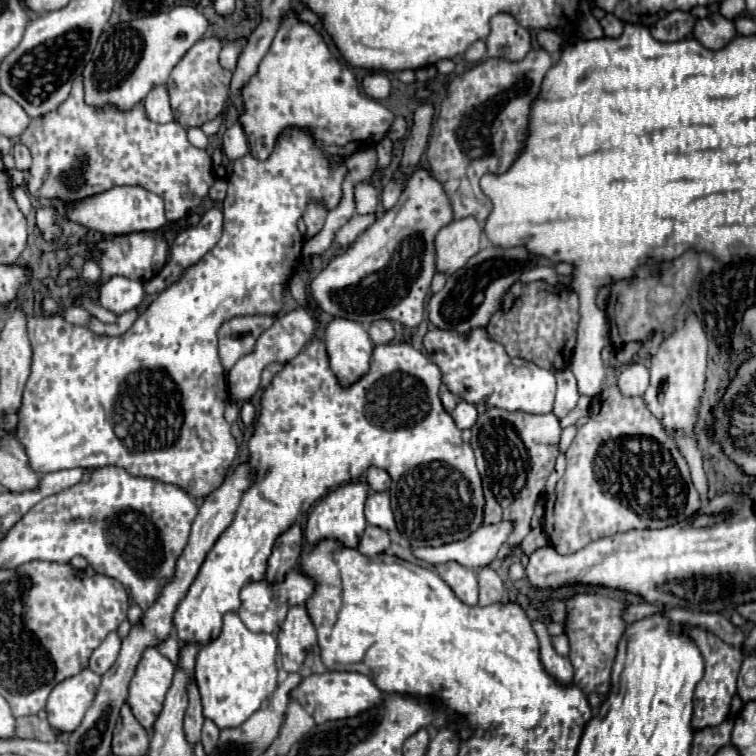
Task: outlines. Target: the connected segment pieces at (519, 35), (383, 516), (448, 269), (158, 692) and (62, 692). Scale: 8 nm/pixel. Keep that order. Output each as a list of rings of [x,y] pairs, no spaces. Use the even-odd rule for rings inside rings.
[[[508,13],[494,15],[490,25],[492,33],[486,39],[488,55],[506,61],[522,61],[530,51],[530,33]]]
[[[372,493],[366,501],[366,521],[384,531],[396,527],[394,513],[390,507],[390,499],[386,493]]]
[[[472,217],[452,221],[448,227],[444,227],[444,231],[436,235],[436,269],[450,277],[464,267],[468,259],[480,251],[482,231],[482,225]]]
[[[158,649],[144,651],[144,659],[140,659],[136,667],[136,675],[130,683],[128,705],[132,707],[138,723],[152,733],[152,727],[164,707],[166,693],[172,685],[174,665],[168,657],[164,657]]]
[[[84,669],[78,675],[58,683],[52,689],[46,705],[50,725],[58,731],[72,733],[82,723],[84,713],[92,705],[98,687],[100,675],[90,669]]]

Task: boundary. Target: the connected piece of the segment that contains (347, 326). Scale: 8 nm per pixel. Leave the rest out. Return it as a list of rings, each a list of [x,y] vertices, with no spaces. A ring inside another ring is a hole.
[[[334,317],[326,325],[324,343],[330,357],[330,367],[336,371],[340,383],[354,383],[368,371],[374,345],[362,323]]]

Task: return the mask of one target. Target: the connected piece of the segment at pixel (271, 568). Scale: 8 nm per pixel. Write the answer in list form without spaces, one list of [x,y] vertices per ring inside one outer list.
[[[298,525],[290,527],[280,539],[276,539],[274,551],[268,559],[268,573],[266,573],[266,583],[282,583],[286,575],[298,567],[298,559],[302,553],[302,531]]]

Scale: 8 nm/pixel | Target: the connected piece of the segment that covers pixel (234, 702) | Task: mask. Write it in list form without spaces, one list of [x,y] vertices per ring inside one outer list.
[[[226,613],[220,635],[200,647],[196,657],[196,685],[202,697],[204,717],[212,719],[220,729],[242,725],[256,713],[264,699],[276,691],[276,655],[278,643],[274,635],[250,631],[238,613]]]

